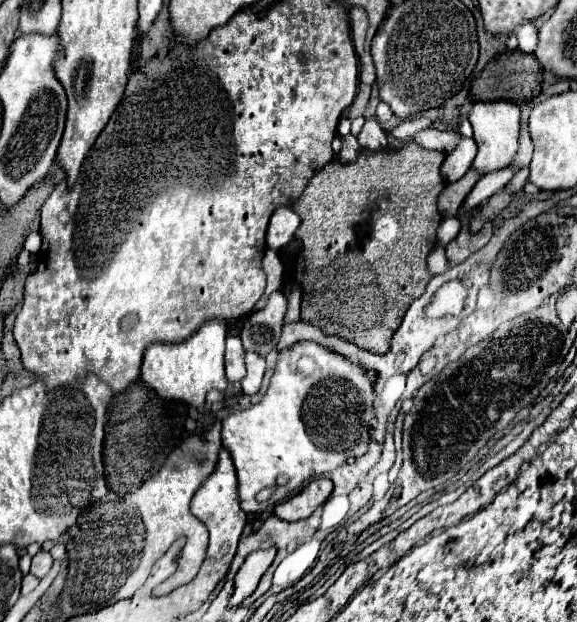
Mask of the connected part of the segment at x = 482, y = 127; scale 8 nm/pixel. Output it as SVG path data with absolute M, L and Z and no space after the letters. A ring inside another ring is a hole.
M498 100L498 102L476 102L468 114L470 124L474 128L474 140L478 144L478 154L472 162L472 170L486 176L490 172L502 170L512 164L518 152L518 130L520 130L520 108L514 102Z

